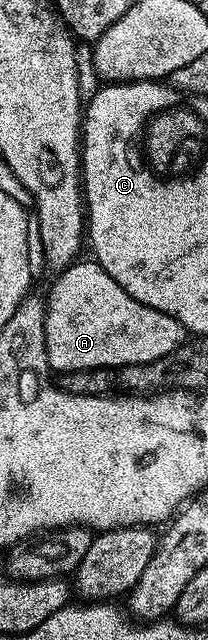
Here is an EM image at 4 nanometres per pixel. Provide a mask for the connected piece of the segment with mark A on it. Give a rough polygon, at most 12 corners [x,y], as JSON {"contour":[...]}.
{"contour":[[75,261],[45,296],[51,372],[160,361],[176,317]]}

